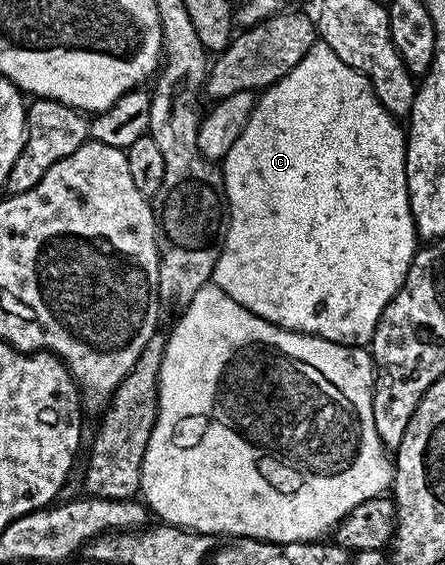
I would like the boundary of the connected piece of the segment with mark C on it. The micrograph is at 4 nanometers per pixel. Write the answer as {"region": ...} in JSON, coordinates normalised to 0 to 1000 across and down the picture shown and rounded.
{"region":[[[706,76],[699,90],[690,90],[690,97],[681,97],[681,104],[672,104],[672,112],[663,112],[663,119],[654,119],[654,126],[645,133],[636,133],[636,140],[627,140],[616,150],[604,152],[575,173],[569,200],[560,205],[560,216],[546,225],[546,232],[537,239],[537,246],[528,246],[528,253],[515,262],[515,271],[501,280],[501,312],[506,315],[506,352],[510,358],[510,404],[506,407],[506,435],[497,439],[497,450],[488,460],[488,471],[479,481],[479,497],[510,522],[519,522],[519,529],[528,529],[528,536],[537,536],[546,543],[555,543],[555,550],[564,550],[573,558],[582,558],[591,565],[600,565],[609,572],[618,572],[638,582],[652,582],[665,589],[688,589],[690,593],[708,593],[735,600],[744,607],[771,607],[773,611],[827,612],[836,605],[843,593],[843,579],[847,566],[861,558],[861,550],[870,543],[870,536],[879,536],[879,529],[897,515],[897,508],[910,497],[915,480],[928,464],[928,450],[942,439],[942,421],[937,404],[928,400],[928,382],[924,381],[924,359],[919,358],[919,340],[915,338],[915,288],[910,287],[910,251],[915,235],[908,227],[897,223],[894,209],[881,200],[872,200],[856,182],[843,161],[834,154],[834,147],[813,129],[798,126],[789,119],[780,119],[780,112],[771,112],[771,104],[762,104],[762,97],[753,97],[753,90],[744,90],[744,83],[735,83],[728,76]]]}

